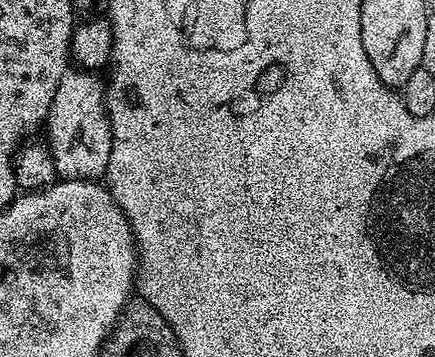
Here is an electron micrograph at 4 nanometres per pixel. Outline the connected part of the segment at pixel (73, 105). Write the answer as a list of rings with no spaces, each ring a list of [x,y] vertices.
[[[70,68],[55,87],[51,111],[43,126],[49,132],[47,144],[55,163],[55,173],[62,181],[97,181],[104,178],[111,159],[111,123],[105,109],[105,85],[96,72]]]

